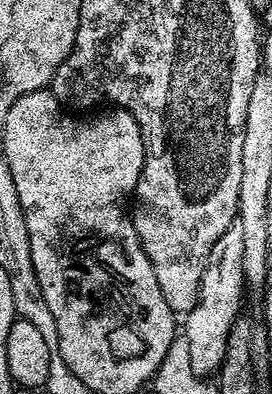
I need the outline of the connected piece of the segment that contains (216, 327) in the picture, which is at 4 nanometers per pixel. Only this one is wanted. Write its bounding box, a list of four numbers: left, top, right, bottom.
[183,222,246,377]

